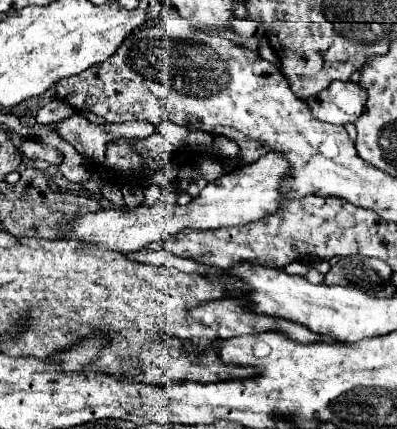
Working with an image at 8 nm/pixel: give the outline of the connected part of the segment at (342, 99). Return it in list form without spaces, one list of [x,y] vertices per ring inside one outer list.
[[[333,81],[327,89],[323,89],[323,93],[317,93],[305,101],[317,121],[335,125],[355,123],[363,113],[363,103],[367,99],[367,93],[359,87],[361,85],[351,81]]]

